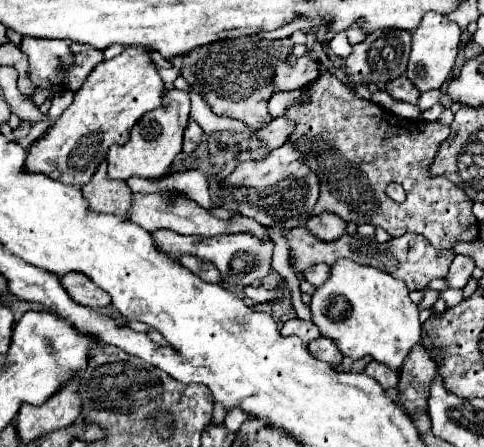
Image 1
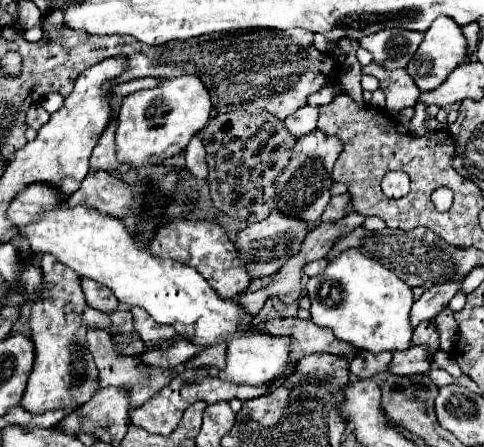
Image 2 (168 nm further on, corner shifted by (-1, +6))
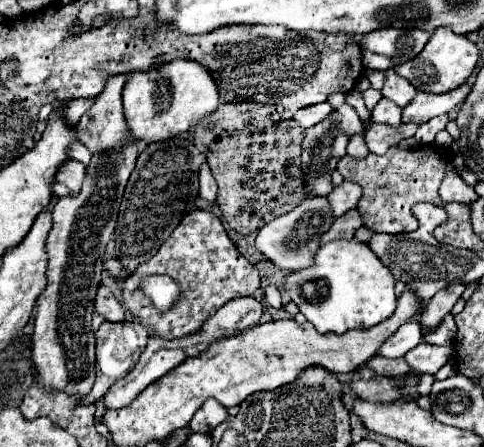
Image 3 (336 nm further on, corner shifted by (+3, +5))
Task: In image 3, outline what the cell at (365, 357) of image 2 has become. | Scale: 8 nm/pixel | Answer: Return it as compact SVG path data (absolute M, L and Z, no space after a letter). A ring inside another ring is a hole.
M375 355L373 359L367 361L367 367L371 367L377 375L383 375L383 377L403 377L403 375L411 373L411 367L407 365L407 361L403 357L387 359L387 357Z

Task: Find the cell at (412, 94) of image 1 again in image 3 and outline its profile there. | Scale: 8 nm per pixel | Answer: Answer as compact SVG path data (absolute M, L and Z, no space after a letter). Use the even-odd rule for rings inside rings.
M389 69L389 71L385 71L385 85L383 85L381 93L383 93L385 99L397 103L399 107L405 107L415 97L417 89L413 89L407 83L407 79L399 77L393 69Z

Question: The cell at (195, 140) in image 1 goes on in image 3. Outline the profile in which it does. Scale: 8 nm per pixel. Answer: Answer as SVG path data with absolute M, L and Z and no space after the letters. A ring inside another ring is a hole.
M201 167L201 177L199 177L199 195L211 203L215 203L217 197L217 183L211 175L209 167Z

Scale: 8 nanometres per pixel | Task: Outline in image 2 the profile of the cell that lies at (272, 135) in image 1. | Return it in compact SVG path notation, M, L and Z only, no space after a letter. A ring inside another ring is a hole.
M301 106L295 114L287 116L283 120L283 124L291 136L309 134L317 126L317 108L315 106Z

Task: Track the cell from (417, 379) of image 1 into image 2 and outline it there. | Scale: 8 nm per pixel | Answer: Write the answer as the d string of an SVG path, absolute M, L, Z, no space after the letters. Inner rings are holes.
M425 320L421 322L415 330L413 330L413 340L415 346L427 346L429 352L439 350L439 334L435 330L435 322L433 320Z

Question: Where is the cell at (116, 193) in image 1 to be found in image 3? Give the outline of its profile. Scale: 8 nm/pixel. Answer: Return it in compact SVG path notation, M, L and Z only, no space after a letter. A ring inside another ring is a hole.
M125 73L111 75L103 93L95 99L91 109L87 109L87 113L81 117L77 125L77 139L91 153L121 147L121 141L127 135L127 123L121 101L125 81Z

